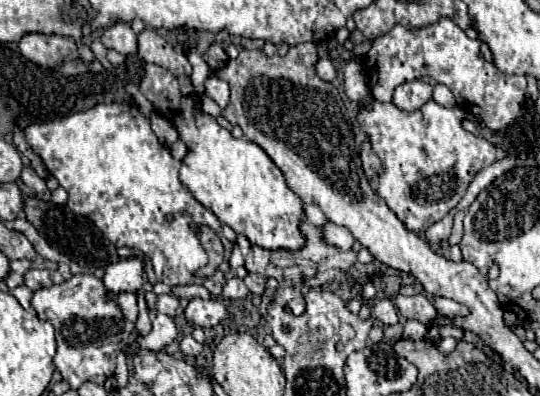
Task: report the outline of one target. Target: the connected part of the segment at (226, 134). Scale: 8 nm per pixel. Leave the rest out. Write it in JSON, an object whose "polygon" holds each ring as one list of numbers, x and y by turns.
{"polygon":[[146,65,140,91,156,107,160,115,166,115,178,129,182,141,188,145,188,155,182,161,180,181,190,193,228,227,248,237,250,243,268,251,298,251,306,243,300,223,304,217,302,199,286,187,282,171,274,161,252,141,234,139,230,131,222,129,214,117,194,111,194,97,182,97,178,79,158,67]]}

